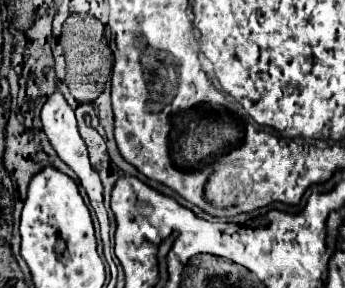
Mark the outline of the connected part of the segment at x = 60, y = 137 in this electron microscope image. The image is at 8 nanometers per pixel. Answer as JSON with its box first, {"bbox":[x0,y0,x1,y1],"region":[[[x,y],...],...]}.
{"bbox":[42,92,110,248],"region":[[[54,92],[48,102],[44,104],[42,108],[42,124],[44,124],[44,132],[50,140],[50,144],[54,146],[58,158],[62,162],[66,162],[78,176],[78,182],[82,184],[82,188],[86,190],[88,194],[88,200],[98,216],[98,222],[100,222],[100,232],[102,232],[102,240],[104,240],[104,248],[110,246],[110,222],[108,222],[108,212],[106,212],[106,206],[104,206],[104,198],[102,198],[102,182],[100,182],[100,176],[98,172],[90,166],[88,162],[88,152],[86,152],[86,144],[84,140],[80,138],[78,134],[78,126],[76,126],[76,116],[74,116],[74,110],[68,106],[68,102],[64,100],[64,96],[60,92]]]}

